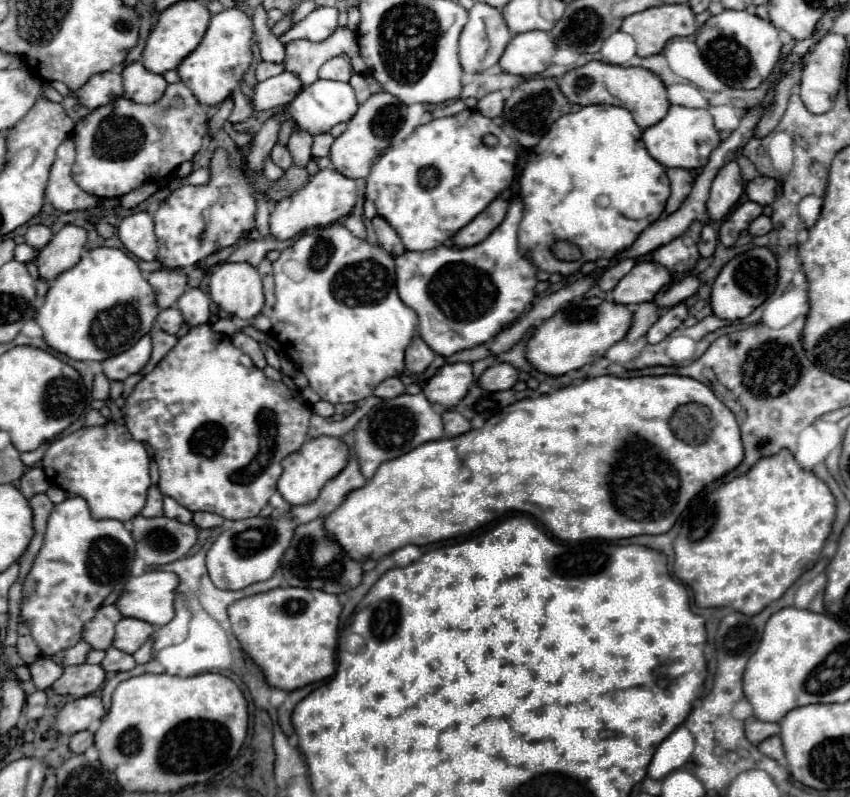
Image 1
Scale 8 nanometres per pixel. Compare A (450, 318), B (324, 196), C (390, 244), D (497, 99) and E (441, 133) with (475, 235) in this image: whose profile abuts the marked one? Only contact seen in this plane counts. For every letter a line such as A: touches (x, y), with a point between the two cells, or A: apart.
A: touches (487, 235)
B: apart
C: apart
D: apart
E: touches (474, 218)

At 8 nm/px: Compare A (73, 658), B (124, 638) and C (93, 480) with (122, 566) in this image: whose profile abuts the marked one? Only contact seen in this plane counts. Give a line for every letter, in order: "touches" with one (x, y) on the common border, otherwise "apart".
A: touches (65, 648)
B: apart
C: touches (94, 516)

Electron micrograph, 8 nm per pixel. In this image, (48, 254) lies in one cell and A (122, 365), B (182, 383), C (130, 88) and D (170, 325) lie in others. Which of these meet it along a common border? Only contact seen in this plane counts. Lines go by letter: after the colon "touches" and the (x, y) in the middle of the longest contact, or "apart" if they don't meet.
A: apart
B: apart
C: apart
D: apart

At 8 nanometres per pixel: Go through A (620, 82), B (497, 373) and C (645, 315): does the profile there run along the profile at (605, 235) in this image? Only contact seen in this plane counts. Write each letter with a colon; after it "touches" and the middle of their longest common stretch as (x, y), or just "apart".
A: touches (616, 105)
B: apart
C: apart

